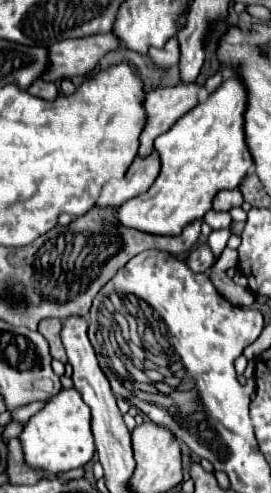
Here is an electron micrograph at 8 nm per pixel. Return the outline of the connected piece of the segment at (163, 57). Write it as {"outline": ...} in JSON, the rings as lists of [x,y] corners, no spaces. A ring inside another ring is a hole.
{"outline":[[[172,38],[172,40],[168,40],[168,42],[166,42],[166,46],[164,46],[164,48],[160,48],[160,50],[152,48],[148,54],[152,56],[152,60],[154,60],[154,64],[156,64],[156,66],[162,66],[162,68],[174,66],[174,64],[178,64],[178,60],[180,60],[178,40],[176,40],[176,38]]]}

